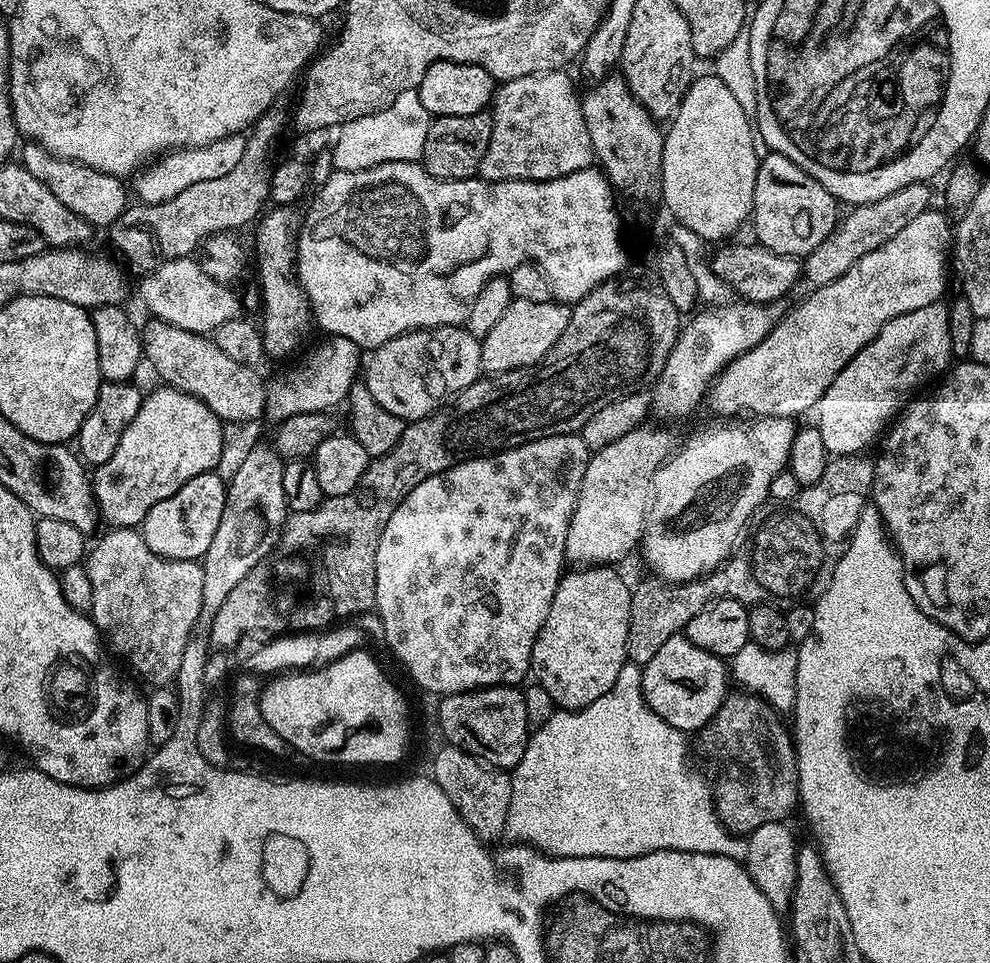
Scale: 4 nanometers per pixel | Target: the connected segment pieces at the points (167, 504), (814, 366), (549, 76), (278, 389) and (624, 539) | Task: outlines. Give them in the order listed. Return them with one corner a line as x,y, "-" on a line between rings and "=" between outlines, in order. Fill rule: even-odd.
213,470
198,474
198,478
190,478
190,482
186,482
178,494
170,494
170,498
162,498
162,502
150,506
146,518
138,525
138,531
154,554
171,560
203,561
218,531
222,506
226,506
226,480
218,473
=
929,210
918,214
918,218
914,218
914,222
910,222
910,226
898,230
898,234
894,234
894,238
890,238
890,242
882,242
882,246
878,246
878,250
870,250
870,254
866,254
862,258
858,258
858,262
854,262
854,266
850,266
850,270
846,270
846,274
842,274
834,282
830,282
826,286
809,292
803,297
797,308
789,307
784,313
784,317
774,326
774,330
770,330
770,334
766,334
766,338
762,338
762,342
758,342
758,346
754,346
750,350
746,350
746,354
742,354
738,358
734,358
729,364
723,368
712,381
707,393
706,404
709,404
716,412
721,412
721,417
732,418
736,412
748,412
753,417
762,416
786,416
789,418
800,418
803,412
808,412
819,405
822,394
826,394
826,390
830,386
830,382
834,382
834,378
839,372
847,366
855,356
858,355
863,348
873,340
882,330
882,326
886,326
886,322
890,322
894,318
898,318
907,312
914,310
922,310
922,306
930,306
937,303
941,299
940,296
944,292
944,279
950,276
950,253
954,243
954,224
951,219
943,211
=
564,70
535,72
522,78
505,80
492,97
492,129
490,146
480,163
479,175
485,180
553,180
566,174
574,174
594,164
590,130
586,130
586,118
580,109
581,97
576,96
569,73
=
341,336
325,339
325,344
320,344
301,364
293,366
289,372
284,372
276,381
267,385
268,397
266,398
266,416
272,422
279,422
290,418
294,414
303,412
328,412
335,404
343,405
348,398
348,391
357,381
358,373
362,368
362,352
354,342
=
641,426
630,430
630,434
622,434
618,442
610,442
610,446
595,449
588,457
586,474
582,478
580,493
570,518
570,526
566,534
564,559
572,566
616,566
632,551
637,551
644,536
644,519
648,517
650,507
650,489
652,474
668,459
673,451
672,436
660,428

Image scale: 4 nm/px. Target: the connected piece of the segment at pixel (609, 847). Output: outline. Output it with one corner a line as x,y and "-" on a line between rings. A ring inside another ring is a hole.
631,662
624,663
622,670
618,670
618,678
614,678
614,686
610,686
610,690
606,690
606,694
602,694
602,698
590,702
590,706
579,710
556,710
548,722
537,727
529,735
528,745
522,754
522,758
510,772
512,793
510,794
510,810
508,811
508,826
506,829
506,836
509,841
527,842
532,847
539,848
541,852
547,852
549,856
560,856
560,804
564,804
564,808
576,808
576,844
580,844
580,812
584,812
584,808
592,808
592,853
595,856
625,860
635,856
644,856
647,852
661,852
662,850
722,856
726,852
723,844
736,840
732,844
732,849
730,849
732,859
741,862
747,861
747,839
734,839
733,833
724,827
723,822
716,815
713,785
711,783
708,785
707,778
692,765
692,760
688,757
688,744
684,741
687,740
685,733
679,732
677,728
670,726
670,722
666,722
661,716
654,714
654,710
650,710
650,706
645,702
642,694
643,673
644,669
641,665
-
576,732
584,732
584,736
580,736
580,740
584,740
584,748
576,748

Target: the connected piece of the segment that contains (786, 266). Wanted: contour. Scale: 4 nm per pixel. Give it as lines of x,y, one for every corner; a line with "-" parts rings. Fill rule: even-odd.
728,242
713,254
710,260
710,267
714,275
716,275
725,286
736,291
740,298
747,303
754,304
769,304
777,303
793,288
797,287
799,279
803,273
803,265
799,257
790,255
780,255
777,252
771,251
766,247
762,247
758,242
752,244
732,244
736,242

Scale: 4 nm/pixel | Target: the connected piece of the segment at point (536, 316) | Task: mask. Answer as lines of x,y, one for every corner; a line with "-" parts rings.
555,299
546,302
513,300
512,305
506,310
506,314
502,314
502,318
498,318
497,324
491,328
490,334
486,334
480,340
481,369
485,373
495,374
497,372
509,372
515,368
529,368
531,364
539,364
552,351
558,338
562,338
562,330
566,330
571,313
572,308
569,305
559,303

